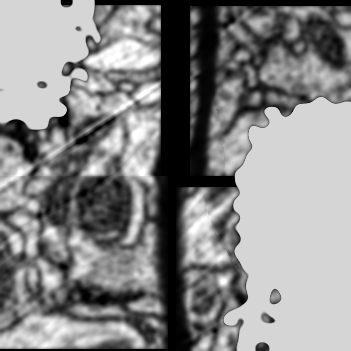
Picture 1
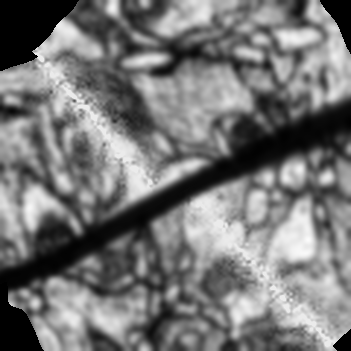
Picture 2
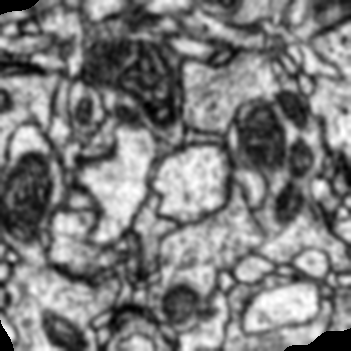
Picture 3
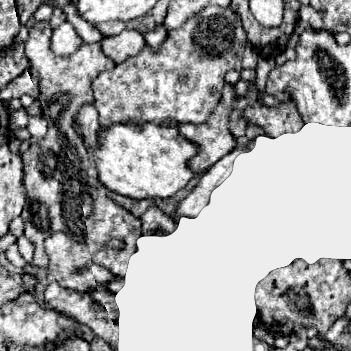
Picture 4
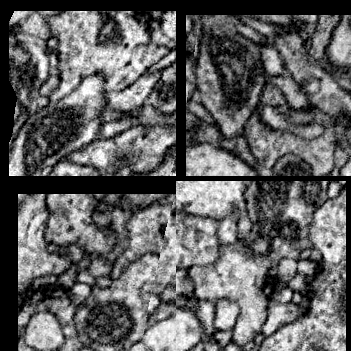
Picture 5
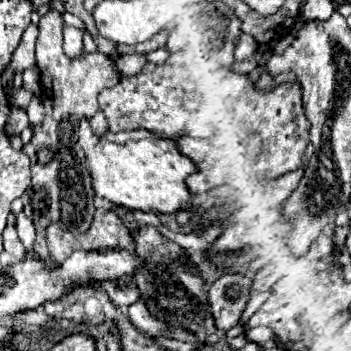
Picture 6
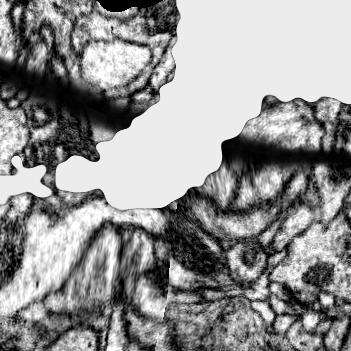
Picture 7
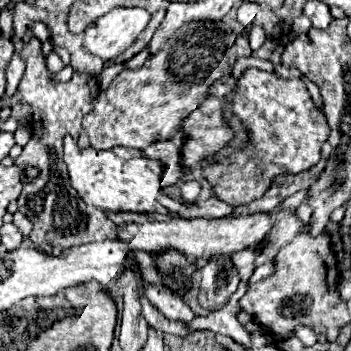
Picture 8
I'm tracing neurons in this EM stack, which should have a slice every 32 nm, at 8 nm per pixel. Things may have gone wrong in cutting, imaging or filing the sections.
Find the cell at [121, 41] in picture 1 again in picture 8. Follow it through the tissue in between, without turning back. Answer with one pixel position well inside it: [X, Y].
[112, 35]

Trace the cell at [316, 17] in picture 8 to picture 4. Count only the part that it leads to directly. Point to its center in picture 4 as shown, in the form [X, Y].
[308, 18]

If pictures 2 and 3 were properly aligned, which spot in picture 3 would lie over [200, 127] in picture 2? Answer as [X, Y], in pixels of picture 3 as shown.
[221, 115]

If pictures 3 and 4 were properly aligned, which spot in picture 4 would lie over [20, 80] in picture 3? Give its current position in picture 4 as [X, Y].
[273, 313]

